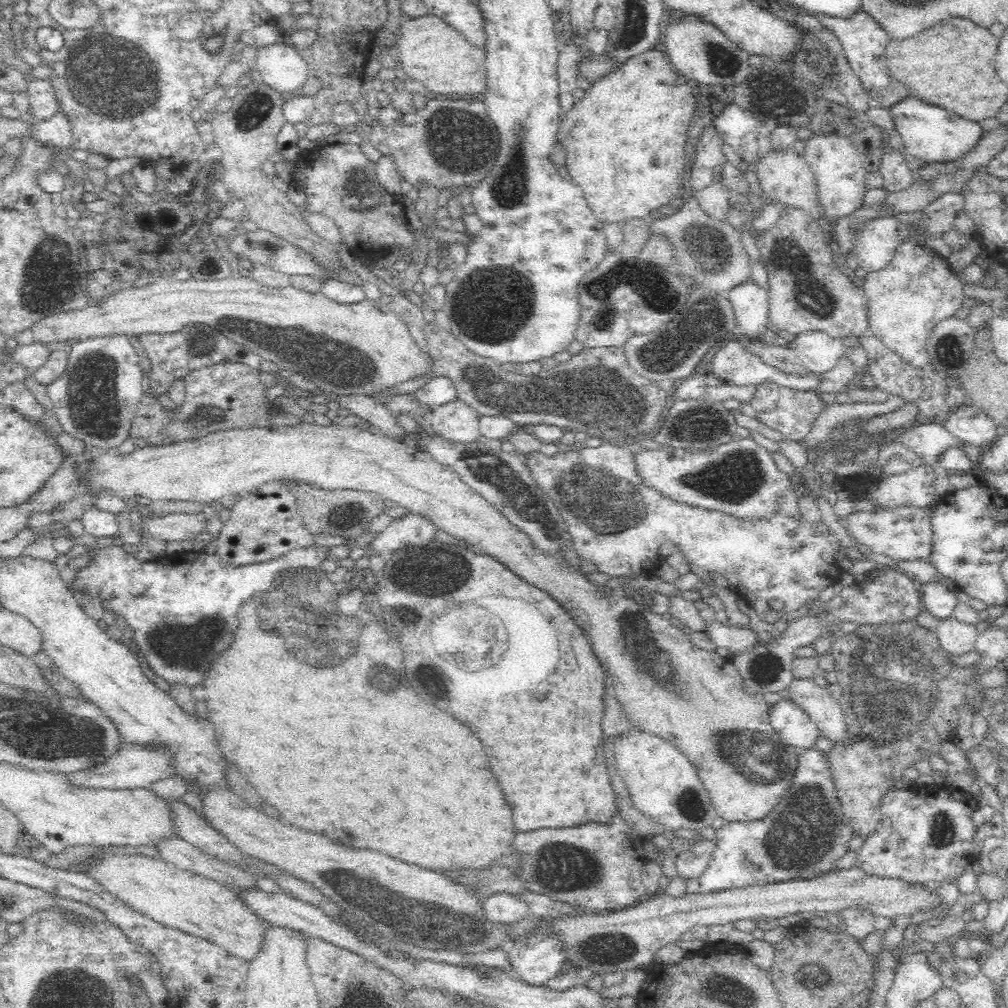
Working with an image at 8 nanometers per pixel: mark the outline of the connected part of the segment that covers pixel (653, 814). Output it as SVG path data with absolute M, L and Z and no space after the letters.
M636 731L629 732L622 737L620 742L616 742L614 756L616 756L618 775L626 785L633 805L643 814L643 818L648 818L656 824L662 824L666 830L673 832L675 830L699 831L701 828L710 827L712 821L717 818L716 811L710 802L709 793L700 783L692 763L670 743L658 738L658 736Z

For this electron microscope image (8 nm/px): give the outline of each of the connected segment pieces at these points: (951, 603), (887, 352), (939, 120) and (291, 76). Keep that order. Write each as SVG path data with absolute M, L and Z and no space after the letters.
M929 582L919 585L921 608L932 617L944 620L953 616L957 604L956 590L951 590L942 582Z
M870 329L862 332L858 340L860 347L866 351L866 369L875 382L876 388L887 392L889 395L897 394L903 396L906 402L915 402L919 412L927 417L935 417L941 420L949 412L948 406L944 403L944 390L954 380L937 373L932 364L923 369L916 369L907 365L900 356L892 352Z
M912 96L892 105L889 108L892 113L895 130L901 136L900 149L909 157L916 157L928 165L950 166L950 164L962 164L962 161L977 147L981 141L982 126L976 121L966 120L964 117L956 116L953 112L944 110L944 107L928 104Z
M281 41L257 49L254 69L259 71L261 81L280 94L299 94L310 77L306 60L295 47Z

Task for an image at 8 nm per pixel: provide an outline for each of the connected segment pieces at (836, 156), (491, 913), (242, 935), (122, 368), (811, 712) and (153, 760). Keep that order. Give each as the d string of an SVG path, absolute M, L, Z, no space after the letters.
M834 135L811 136L805 141L803 159L814 172L818 186L819 206L822 211L821 223L829 233L834 232L835 226L846 216L852 216L865 202L867 173L854 145L844 137Z
M499 894L489 896L480 901L482 917L492 925L508 925L517 922L522 916L529 914L526 907L514 899L514 895Z
M128 854L106 857L94 862L94 866L85 872L103 884L105 890L118 900L156 922L210 940L222 946L228 954L248 962L260 954L266 932L272 928L268 920L258 916L236 892L202 875L182 870L165 859Z
M107 336L102 338L76 341L71 344L67 355L67 366L58 380L47 386L47 394L51 400L51 409L60 420L64 433L106 451L116 451L117 447L127 439L138 403L143 397L143 372L139 365L136 348L125 336Z
M800 680L788 686L789 699L796 704L816 724L820 737L832 744L844 747L854 744L855 736L848 731L843 710L833 699L829 690L820 688L813 681Z
M121 745L121 749L117 755L110 757L106 764L94 768L94 770L80 771L66 776L66 784L74 786L74 788L90 788L100 789L120 789L128 790L134 788L148 788L151 783L162 779L166 776L166 772L170 770L168 767L168 759L164 753L158 751L148 751L138 747L138 745Z

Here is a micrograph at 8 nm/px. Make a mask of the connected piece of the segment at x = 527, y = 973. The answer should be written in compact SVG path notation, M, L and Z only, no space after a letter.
M538 935L515 942L506 952L506 959L513 976L535 987L547 986L566 969L560 945Z

